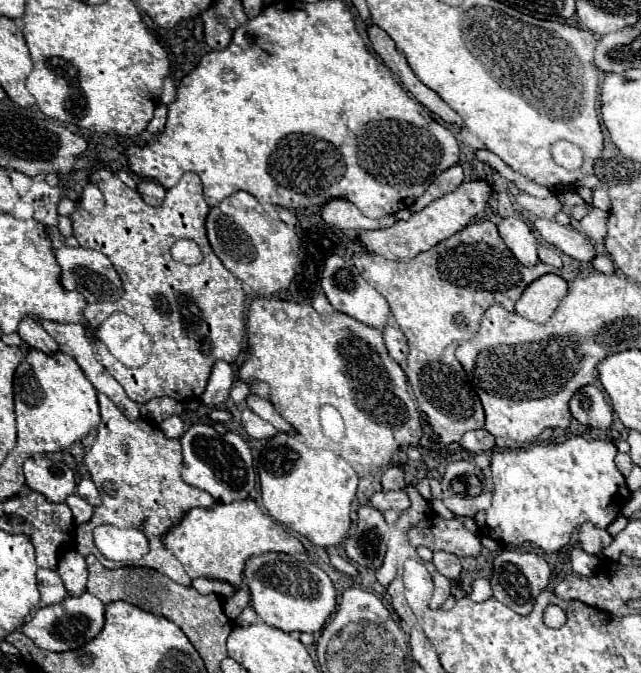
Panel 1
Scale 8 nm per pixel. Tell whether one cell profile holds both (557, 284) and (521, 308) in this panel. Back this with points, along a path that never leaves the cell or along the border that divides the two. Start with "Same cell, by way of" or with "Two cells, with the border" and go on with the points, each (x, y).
Same cell, by way of (542, 305)

